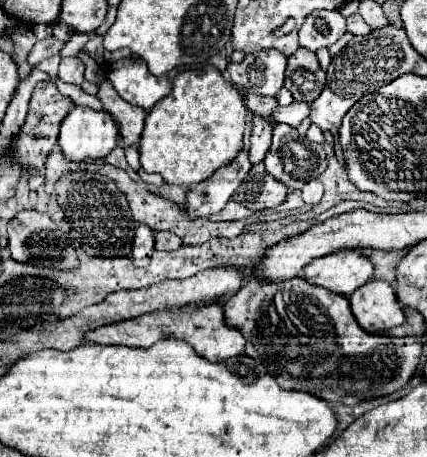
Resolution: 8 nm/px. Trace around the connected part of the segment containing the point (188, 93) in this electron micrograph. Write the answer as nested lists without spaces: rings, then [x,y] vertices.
[[[212,68],[204,70],[202,74],[186,70],[176,74],[172,82],[172,90],[168,96],[164,96],[158,106],[154,106],[146,116],[146,126],[140,138],[140,162],[146,172],[158,172],[168,184],[176,186],[192,186],[206,178],[210,178],[218,168],[224,164],[230,164],[234,156],[242,150],[242,138],[244,138],[244,118],[246,118],[246,104],[238,88],[224,80],[224,76]]]

